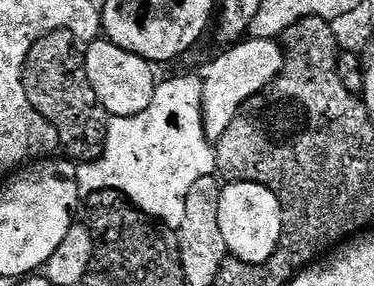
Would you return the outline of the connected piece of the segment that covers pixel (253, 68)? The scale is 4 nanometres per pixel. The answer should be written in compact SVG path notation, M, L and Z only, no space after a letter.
M251 39L237 41L230 51L217 55L209 63L209 76L204 76L202 89L202 117L205 126L205 138L219 141L231 121L237 118L241 99L253 99L264 87L273 83L277 74L280 76L287 67L287 55L277 39Z

